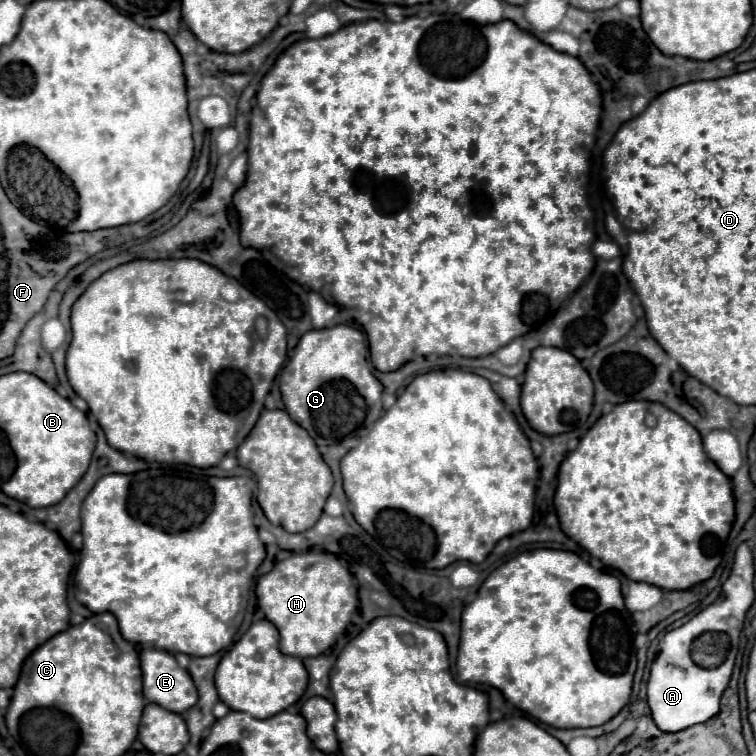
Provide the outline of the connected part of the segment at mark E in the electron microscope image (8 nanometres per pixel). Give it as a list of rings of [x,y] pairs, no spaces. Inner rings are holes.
[[[145,648],[141,652],[141,671],[142,671],[142,692],[148,703],[159,704],[161,708],[167,708],[169,712],[181,714],[189,710],[197,702],[197,688],[187,670],[183,670],[173,654],[157,648]]]

